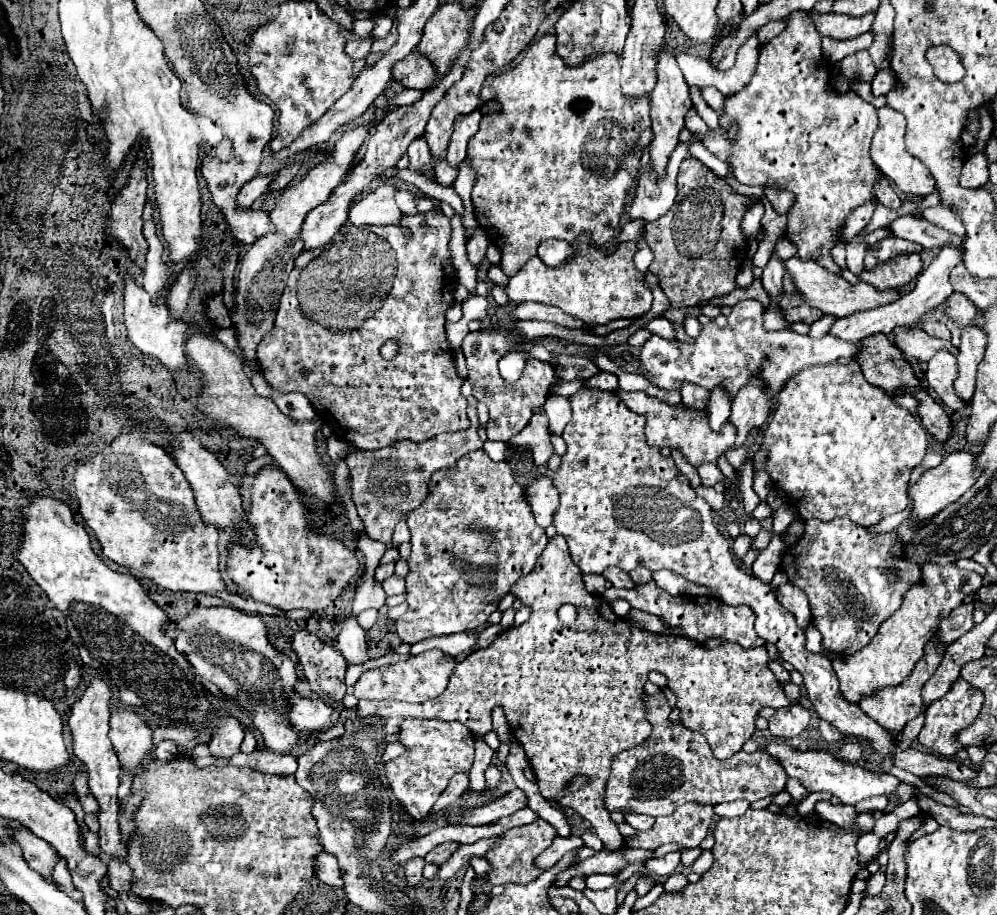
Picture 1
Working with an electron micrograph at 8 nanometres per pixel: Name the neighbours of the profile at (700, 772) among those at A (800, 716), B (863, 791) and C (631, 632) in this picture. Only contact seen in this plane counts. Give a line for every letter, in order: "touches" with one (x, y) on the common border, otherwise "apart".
A: apart
B: touches (777, 761)
C: touches (625, 750)

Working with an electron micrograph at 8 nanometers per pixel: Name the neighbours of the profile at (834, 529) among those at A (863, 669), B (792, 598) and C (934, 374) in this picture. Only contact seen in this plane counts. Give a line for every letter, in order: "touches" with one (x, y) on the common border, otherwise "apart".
A: touches (882, 623)
B: touches (806, 596)
C: apart

